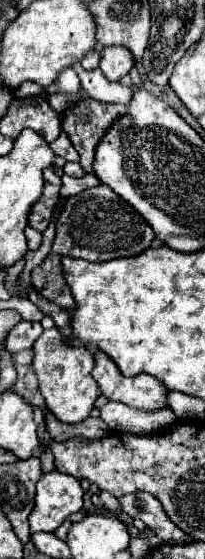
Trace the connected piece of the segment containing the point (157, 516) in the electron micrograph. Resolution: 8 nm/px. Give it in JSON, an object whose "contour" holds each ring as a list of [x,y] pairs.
{"contour":[[[139,491],[133,495],[123,495],[119,497],[119,503],[129,517],[139,517],[151,531],[155,531],[167,543],[187,543],[189,535],[183,533],[173,521],[169,521],[167,513],[163,513],[163,505],[159,505],[159,499],[155,499],[151,493]]]}

